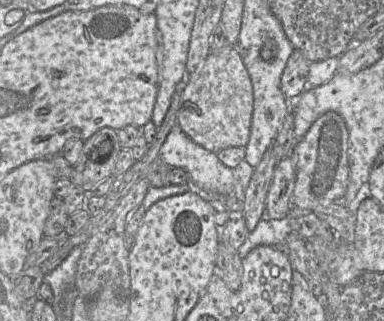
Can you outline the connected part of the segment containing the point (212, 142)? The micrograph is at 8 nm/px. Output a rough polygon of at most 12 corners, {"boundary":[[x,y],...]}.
{"boundary":[[236,46],[187,74],[177,124],[214,153],[249,141],[252,83]]}

